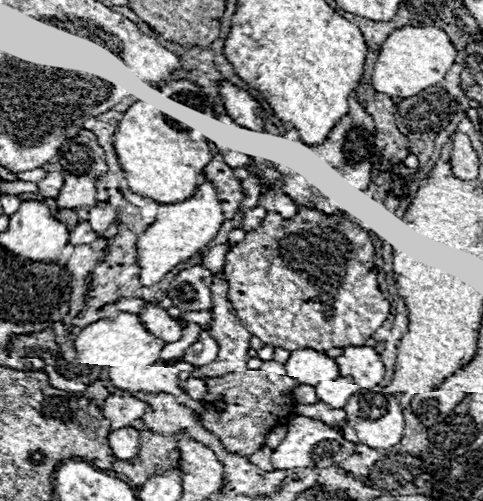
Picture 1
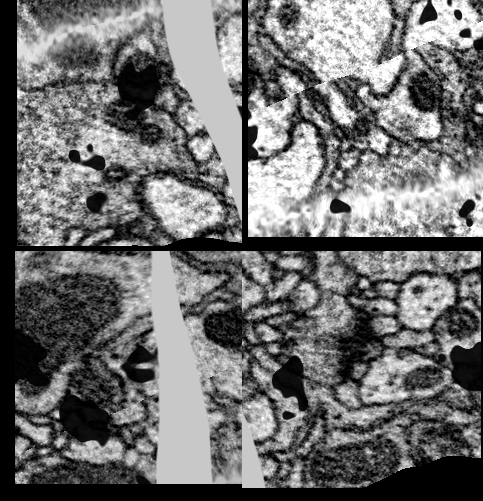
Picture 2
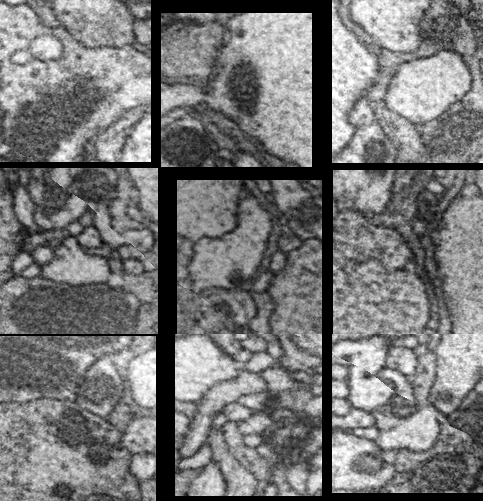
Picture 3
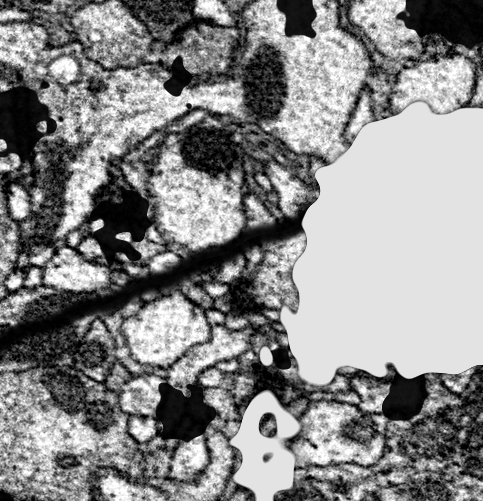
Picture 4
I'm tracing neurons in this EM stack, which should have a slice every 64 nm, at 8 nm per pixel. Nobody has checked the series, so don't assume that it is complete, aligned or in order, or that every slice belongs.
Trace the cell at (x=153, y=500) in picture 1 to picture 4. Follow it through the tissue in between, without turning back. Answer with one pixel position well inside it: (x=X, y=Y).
(x=192, y=457)

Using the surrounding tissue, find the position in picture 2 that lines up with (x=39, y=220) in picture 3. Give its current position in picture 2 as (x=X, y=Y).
(x=21, y=412)

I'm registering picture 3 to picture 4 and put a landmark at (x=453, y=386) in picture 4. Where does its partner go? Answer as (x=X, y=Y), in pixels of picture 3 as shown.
(x=445, y=408)

